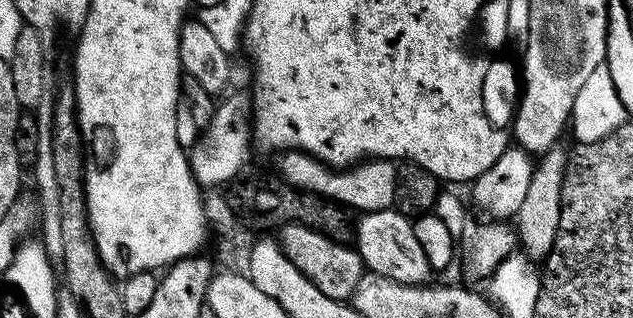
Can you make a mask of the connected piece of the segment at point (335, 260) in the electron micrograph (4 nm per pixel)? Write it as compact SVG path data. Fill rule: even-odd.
M284 222L278 227L277 241L283 255L293 264L297 264L302 274L313 280L313 284L317 284L317 288L321 288L325 296L338 302L354 299L357 284L365 273L363 257L360 256L358 249L335 242L321 232L313 232L313 228L305 228L292 222Z

